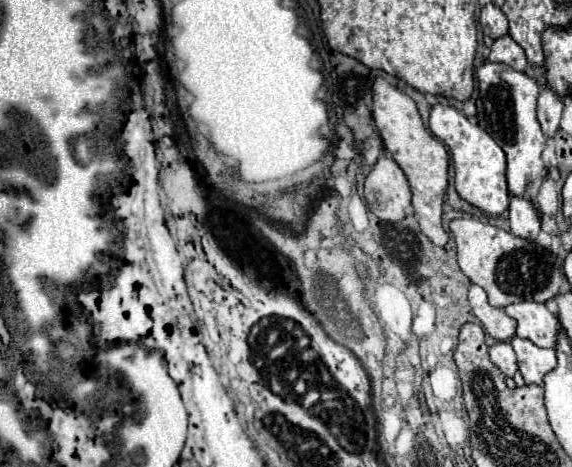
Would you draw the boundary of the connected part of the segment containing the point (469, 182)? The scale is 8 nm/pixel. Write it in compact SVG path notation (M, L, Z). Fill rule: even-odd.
M443 96L438 97L438 103L433 106L433 110L431 110L431 118L429 118L429 130L451 150L451 156L453 156L453 168L455 168L455 188L457 188L457 192L459 192L459 196L463 198L463 200L467 200L469 204L473 204L473 206L477 206L479 210L483 210L483 212L487 212L487 214L501 214L501 212L505 212L507 208L509 208L509 188L507 188L507 180L505 180L505 152L501 150L501 146L483 130L483 128L479 128L479 124L477 121L477 113L475 116L467 117L463 112L455 108L450 104L450 99L453 98L445 98L447 102L449 102L449 106L443 106L441 102L439 102L439 98L445 98Z

